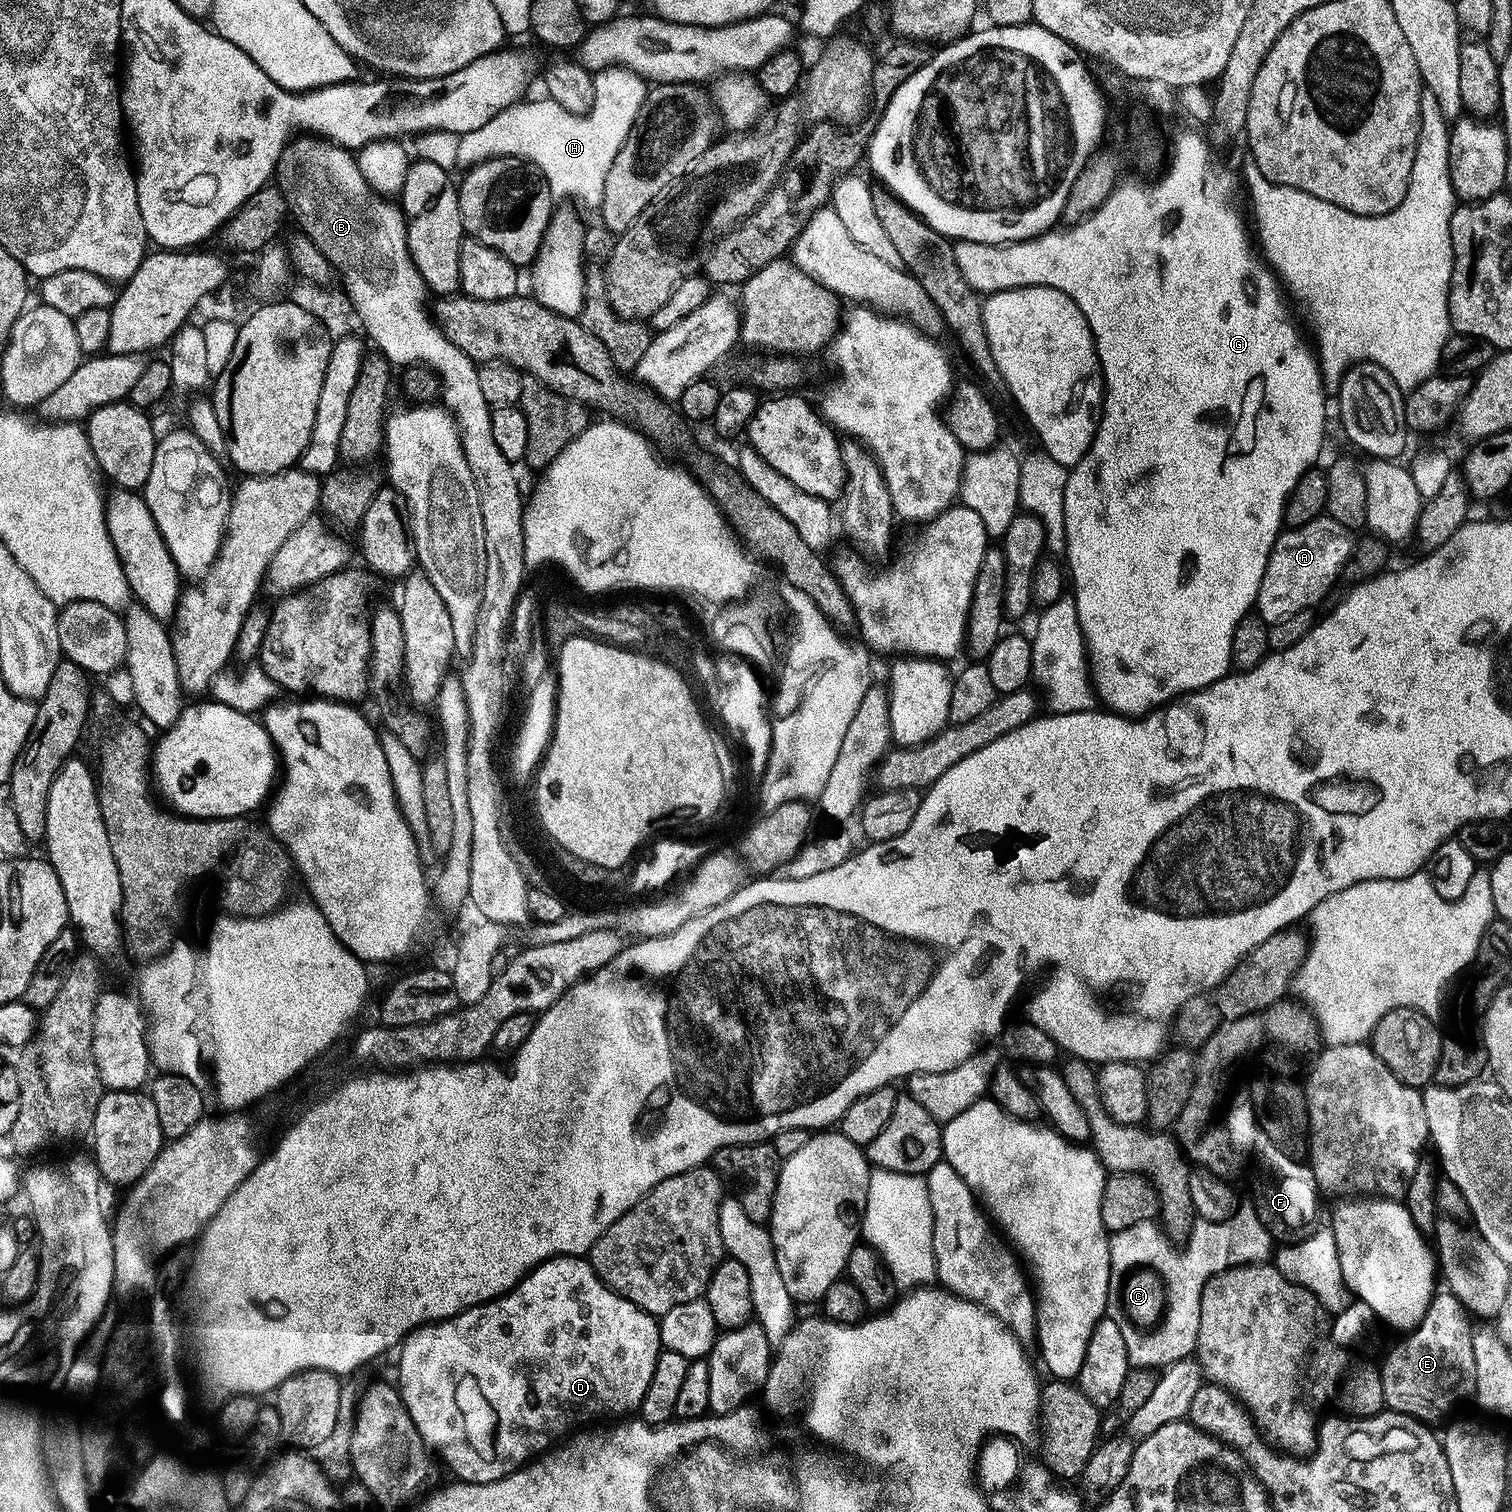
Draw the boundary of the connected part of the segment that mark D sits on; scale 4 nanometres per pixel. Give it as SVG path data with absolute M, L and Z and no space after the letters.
M552 1256L540 1263L537 1268L533 1268L512 1291L497 1296L495 1300L487 1300L484 1304L467 1308L465 1312L459 1312L449 1320L437 1320L410 1333L399 1349L398 1387L402 1402L406 1402L410 1418L414 1418L418 1434L441 1461L444 1459L452 1467L452 1472L456 1475L453 1477L466 1484L485 1484L501 1480L511 1472L523 1468L525 1464L547 1453L557 1442L575 1433L581 1426L591 1425L588 1424L591 1420L604 1420L607 1416L624 1418L635 1413L646 1394L647 1387L650 1386L650 1380L654 1378L655 1366L661 1351L660 1325L657 1317L643 1312L641 1308L634 1306L634 1302L622 1298L617 1292L605 1286L596 1277L595 1270L584 1256Z

